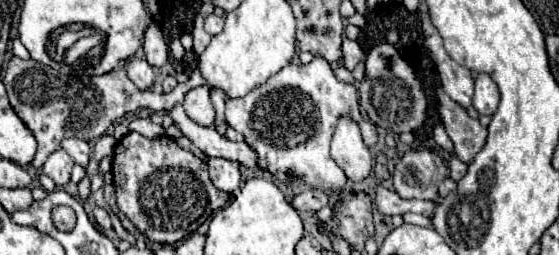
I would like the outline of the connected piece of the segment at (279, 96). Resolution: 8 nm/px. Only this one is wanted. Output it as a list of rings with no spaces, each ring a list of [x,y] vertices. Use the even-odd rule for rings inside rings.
[[[316,56],[308,66],[288,64],[242,98],[226,98],[226,122],[236,132],[242,132],[246,144],[258,152],[260,168],[270,170],[282,182],[288,180],[286,172],[292,170],[310,188],[320,190],[342,190],[348,180],[330,158],[330,138],[342,114],[364,124],[366,146],[376,144],[376,126],[360,112],[358,90],[340,82],[322,56]]]

